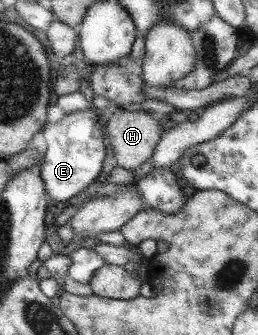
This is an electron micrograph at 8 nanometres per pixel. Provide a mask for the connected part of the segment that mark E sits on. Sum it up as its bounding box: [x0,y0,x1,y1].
[41,109,106,202]

